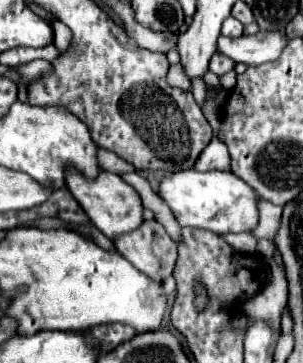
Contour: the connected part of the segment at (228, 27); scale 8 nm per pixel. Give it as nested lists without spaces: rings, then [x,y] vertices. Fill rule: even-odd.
[[[227,18],[227,20],[223,22],[221,34],[223,34],[223,36],[229,36],[229,38],[239,38],[239,36],[243,34],[243,24],[237,22],[235,18]]]

